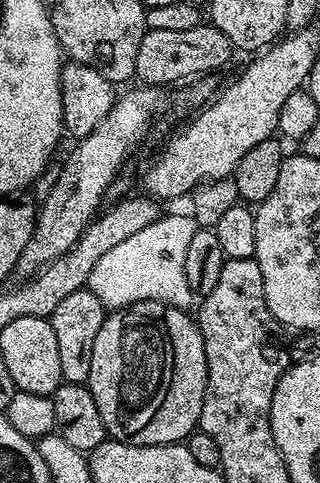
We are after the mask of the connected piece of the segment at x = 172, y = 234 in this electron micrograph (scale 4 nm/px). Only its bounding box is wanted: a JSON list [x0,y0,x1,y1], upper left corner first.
[87,215,198,309]

